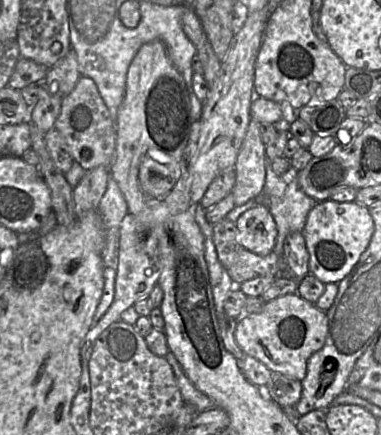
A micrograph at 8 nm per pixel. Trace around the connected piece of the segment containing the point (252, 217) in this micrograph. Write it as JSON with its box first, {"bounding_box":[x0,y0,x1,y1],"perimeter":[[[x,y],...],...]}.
{"bounding_box":[236,203,277,256],"perimeter":[[[258,203],[245,211],[236,222],[237,241],[242,248],[265,256],[273,251],[277,226],[269,208]]]}

